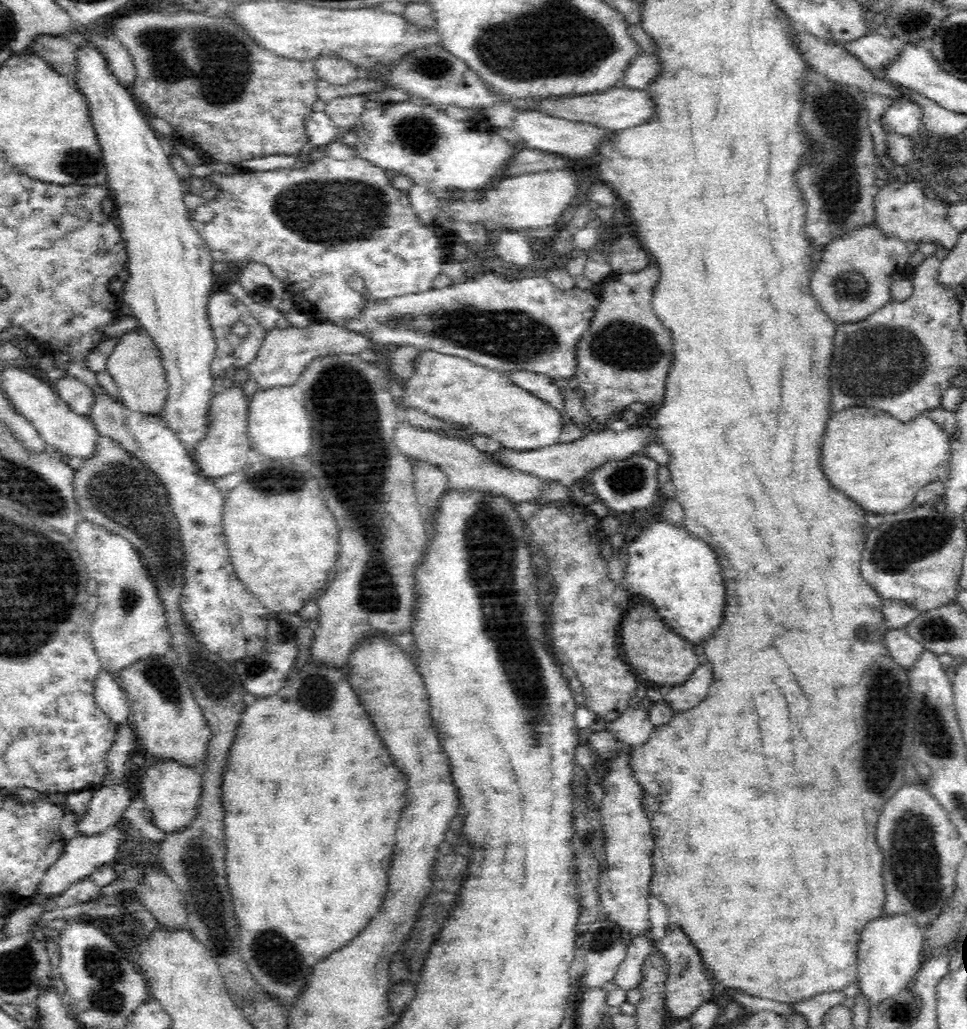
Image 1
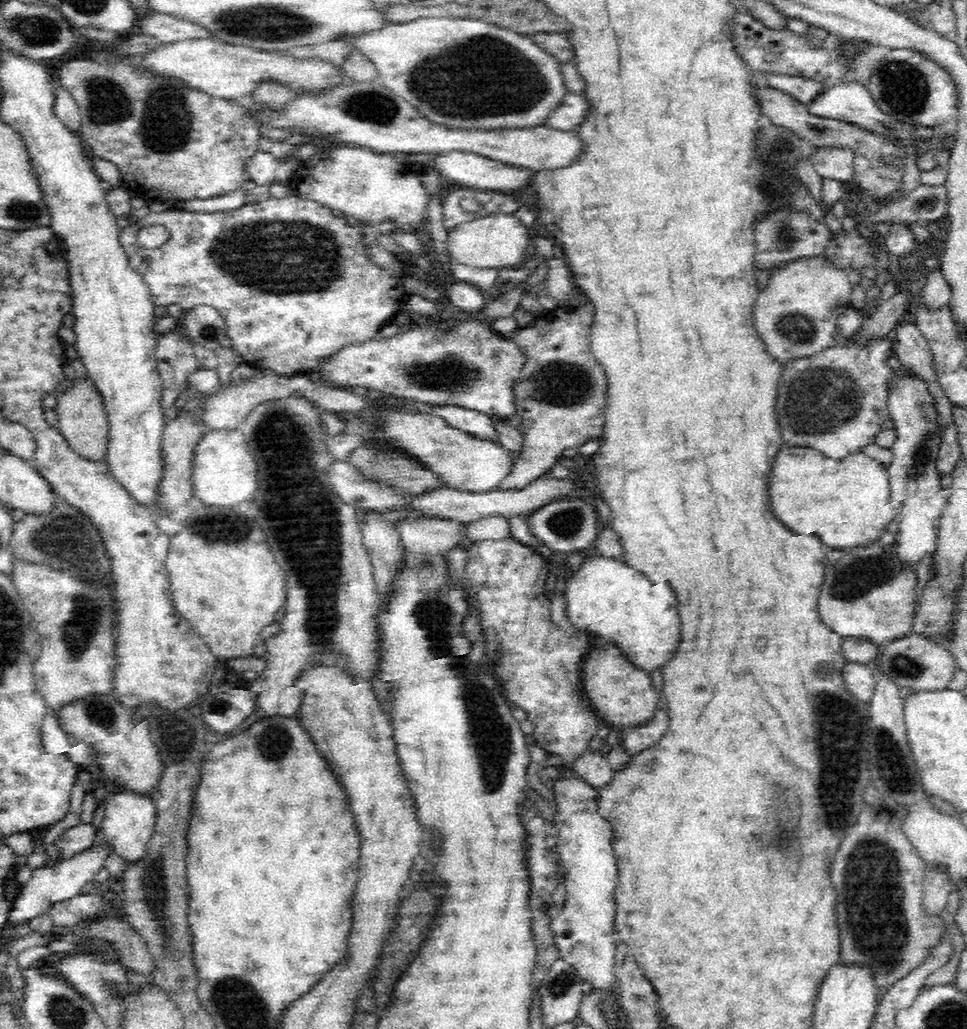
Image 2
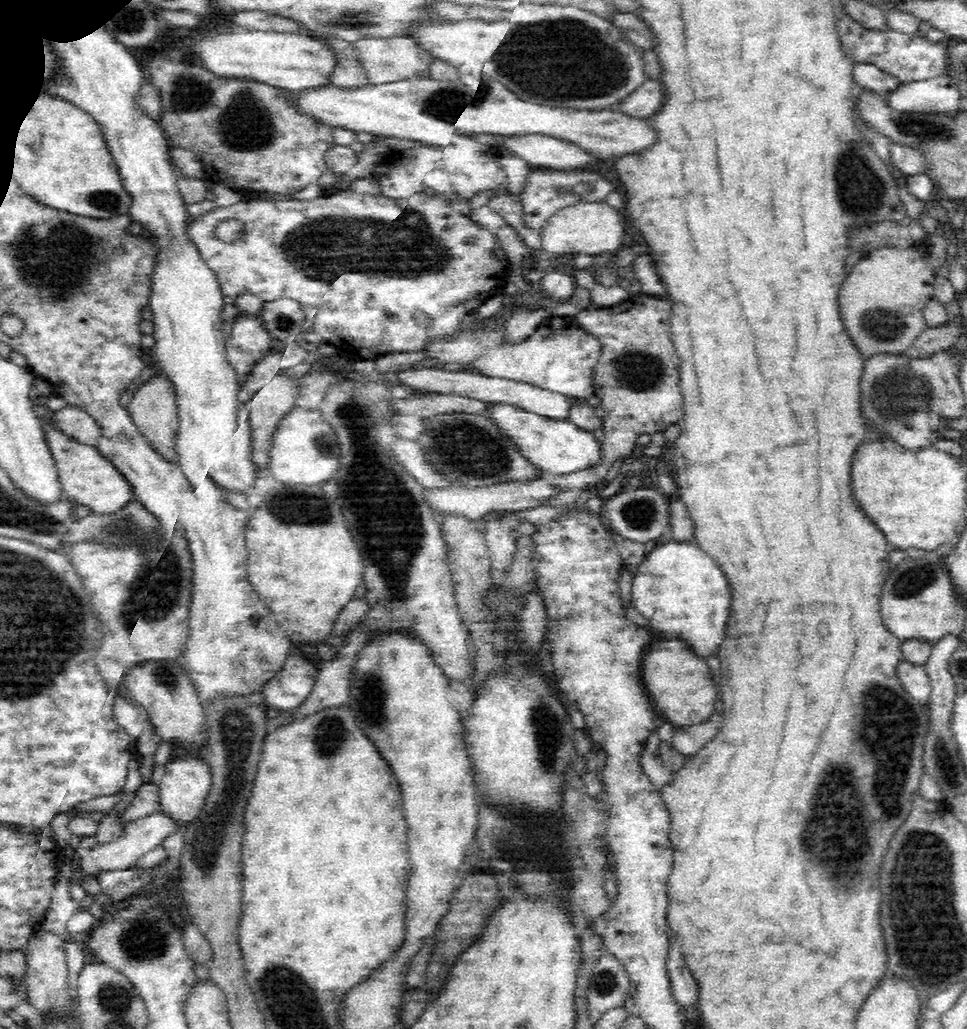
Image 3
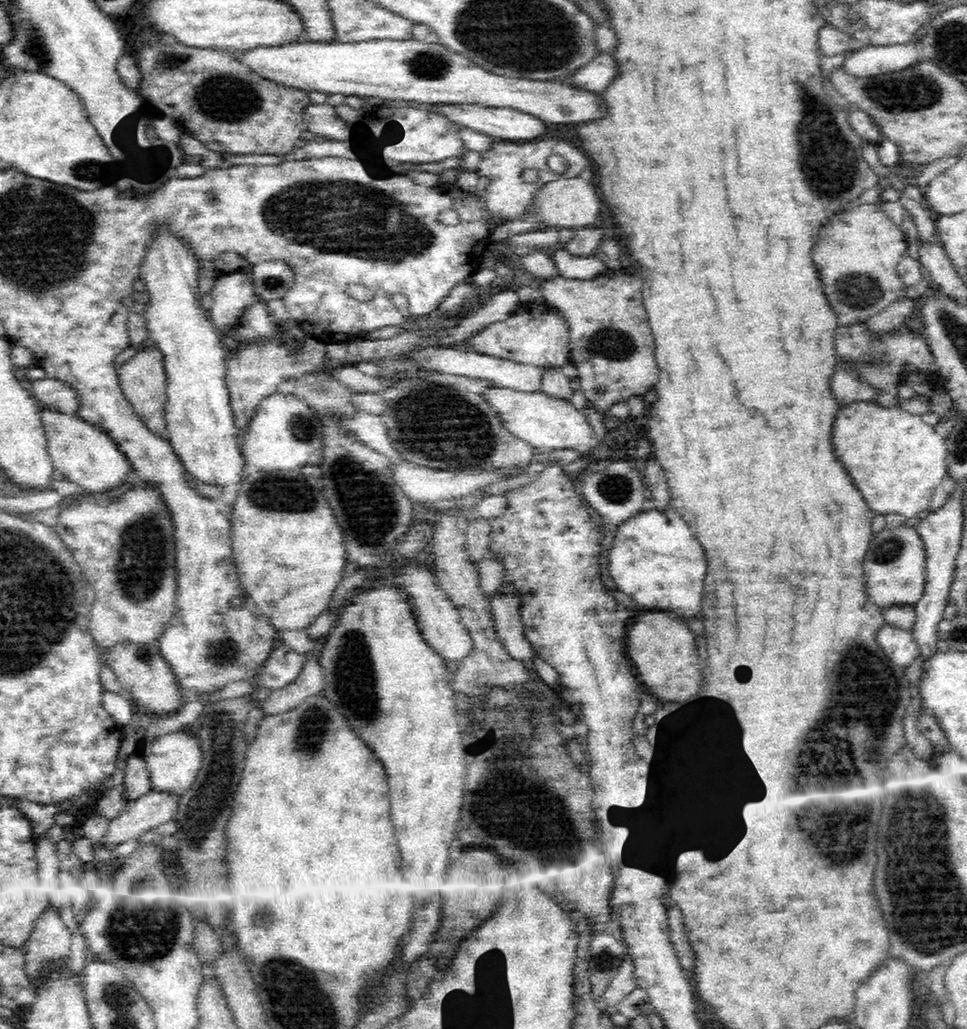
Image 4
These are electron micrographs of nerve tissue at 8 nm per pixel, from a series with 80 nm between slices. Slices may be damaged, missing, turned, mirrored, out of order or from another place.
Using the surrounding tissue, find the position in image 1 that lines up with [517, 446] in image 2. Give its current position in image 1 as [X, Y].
[575, 405]

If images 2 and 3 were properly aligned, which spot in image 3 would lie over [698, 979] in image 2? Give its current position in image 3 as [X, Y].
[744, 974]

